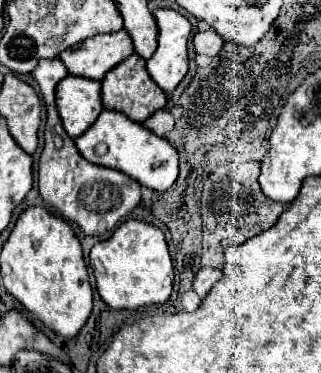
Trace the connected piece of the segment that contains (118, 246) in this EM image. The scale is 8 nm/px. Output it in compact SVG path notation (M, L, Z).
M124 221L110 239L92 247L90 265L100 297L112 309L140 309L146 305L160 305L168 301L172 293L174 271L164 233L146 221Z

